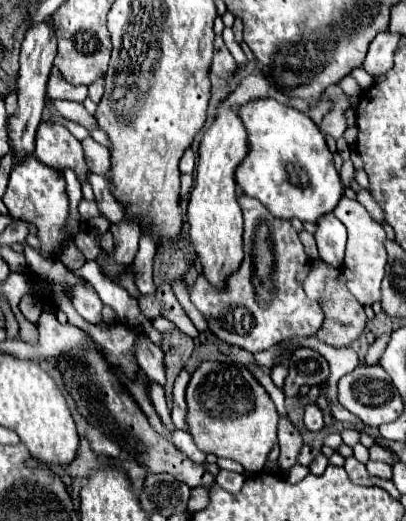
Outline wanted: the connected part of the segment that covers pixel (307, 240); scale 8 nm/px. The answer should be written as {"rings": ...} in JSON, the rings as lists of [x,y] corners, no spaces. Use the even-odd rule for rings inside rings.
{"rings":[[[300,231],[300,241],[302,241],[302,245],[304,245],[306,255],[308,255],[312,261],[314,261],[314,259],[318,259],[318,251],[316,251],[314,237],[312,237],[308,231]]]}

